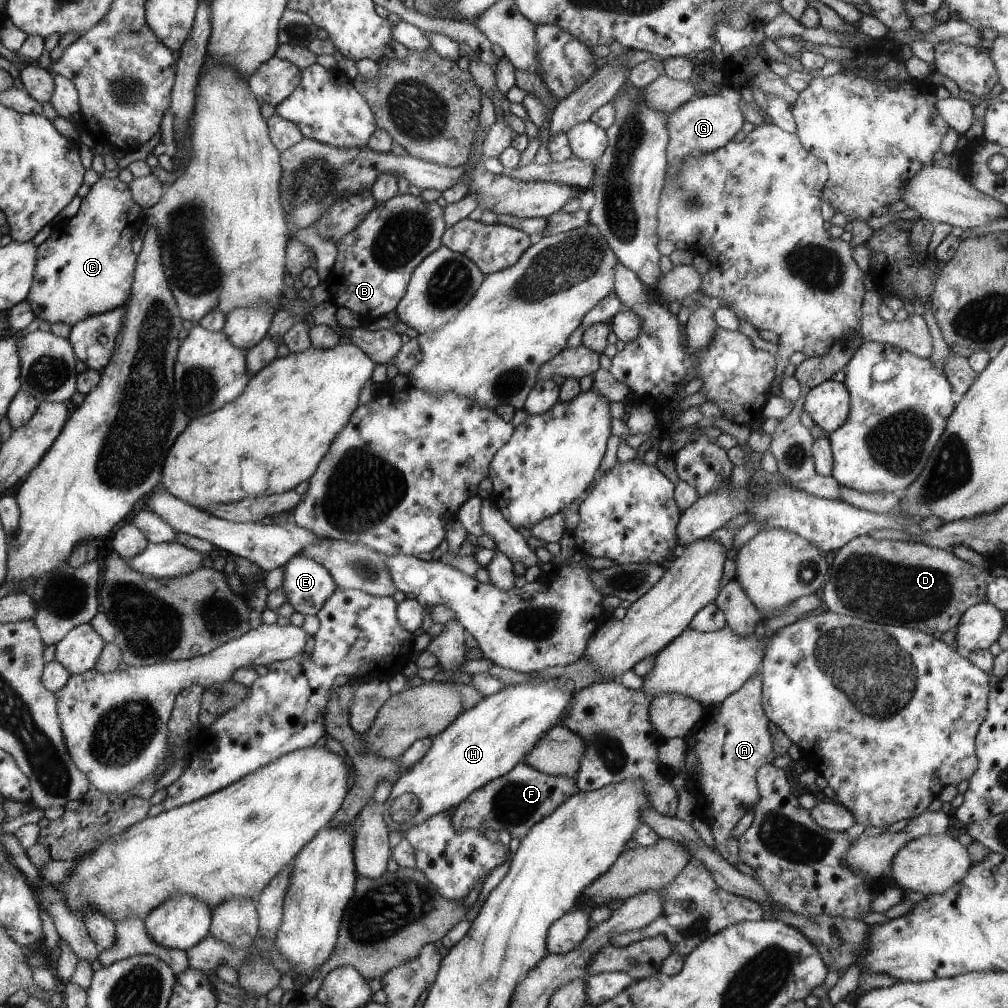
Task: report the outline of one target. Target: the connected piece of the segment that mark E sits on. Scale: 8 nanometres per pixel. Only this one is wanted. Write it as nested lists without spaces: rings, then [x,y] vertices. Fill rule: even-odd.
[[[302,554],[293,556],[284,566],[282,588],[287,602],[296,612],[317,615],[338,586],[331,571]]]

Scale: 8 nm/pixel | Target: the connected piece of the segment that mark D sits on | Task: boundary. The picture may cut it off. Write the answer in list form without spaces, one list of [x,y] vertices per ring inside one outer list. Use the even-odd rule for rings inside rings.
[[[860,535],[837,550],[832,560],[831,580],[820,596],[828,610],[839,615],[858,617],[881,625],[896,625],[934,634],[954,631],[972,605],[987,602],[990,571],[975,567],[955,555],[951,550],[926,546],[914,541],[876,540]]]

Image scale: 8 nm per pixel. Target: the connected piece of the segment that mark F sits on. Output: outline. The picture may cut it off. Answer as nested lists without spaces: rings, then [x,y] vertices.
[[[520,761],[504,776],[475,790],[455,809],[451,819],[457,831],[476,829],[485,832],[489,828],[498,832],[507,830],[512,839],[521,841],[536,824],[554,813],[577,792],[579,790],[576,779],[568,775],[549,775]]]

